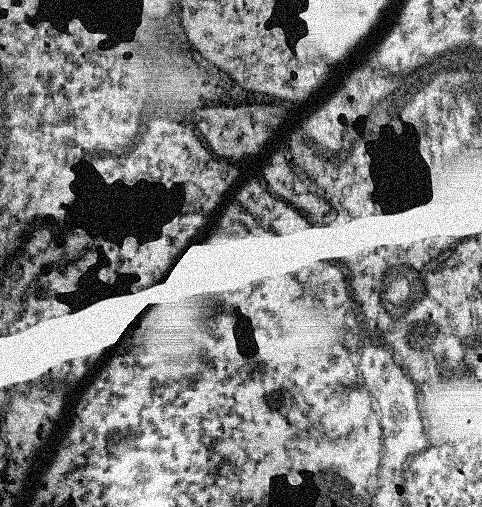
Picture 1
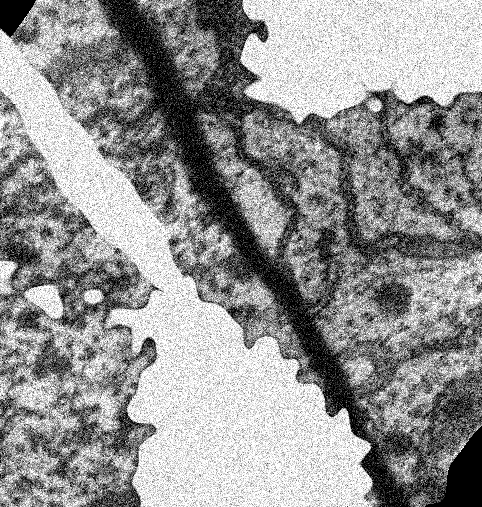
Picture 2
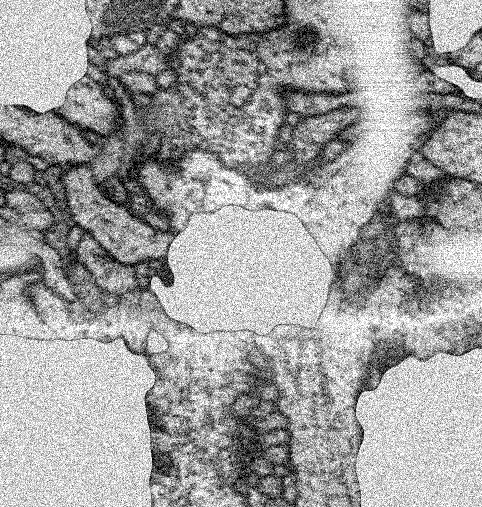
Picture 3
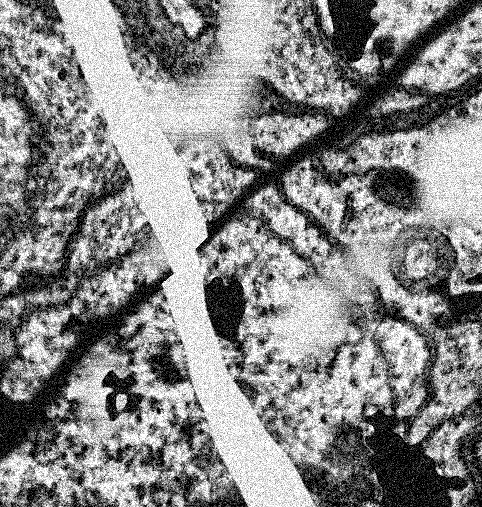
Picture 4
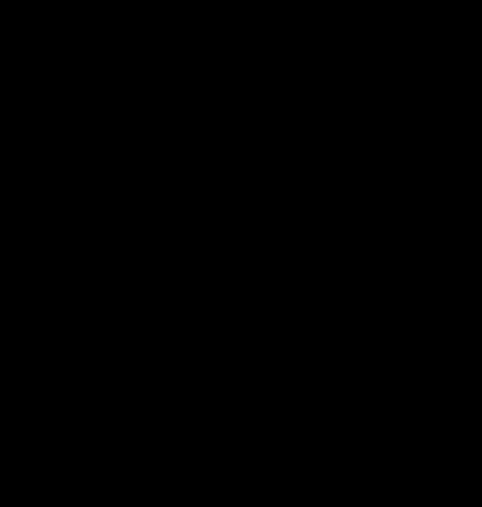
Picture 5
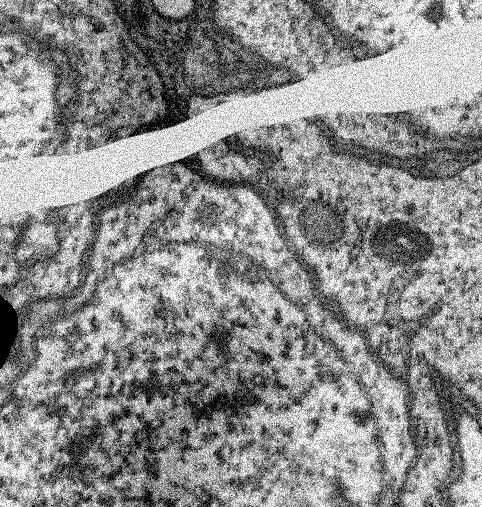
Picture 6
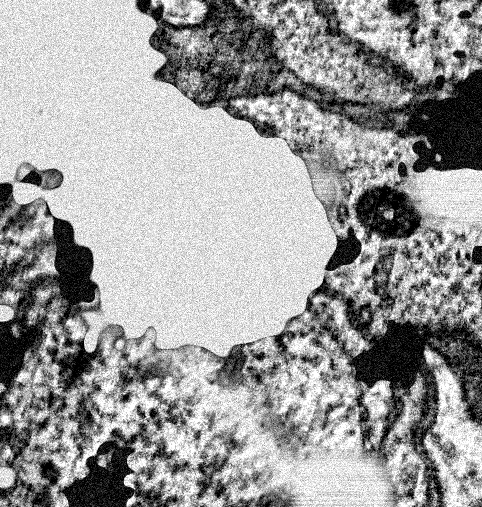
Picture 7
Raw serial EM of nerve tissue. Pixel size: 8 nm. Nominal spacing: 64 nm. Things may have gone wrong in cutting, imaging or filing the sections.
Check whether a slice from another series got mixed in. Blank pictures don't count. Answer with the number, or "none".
3

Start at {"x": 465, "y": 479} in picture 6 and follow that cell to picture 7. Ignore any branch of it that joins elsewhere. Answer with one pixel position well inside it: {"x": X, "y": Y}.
{"x": 477, "y": 469}

